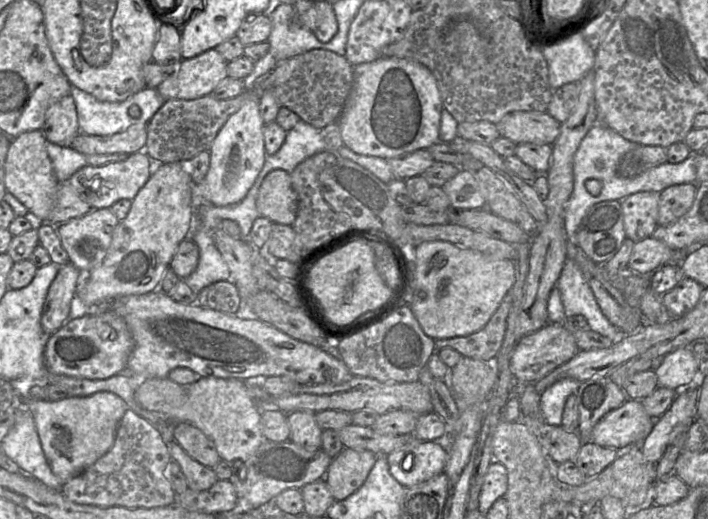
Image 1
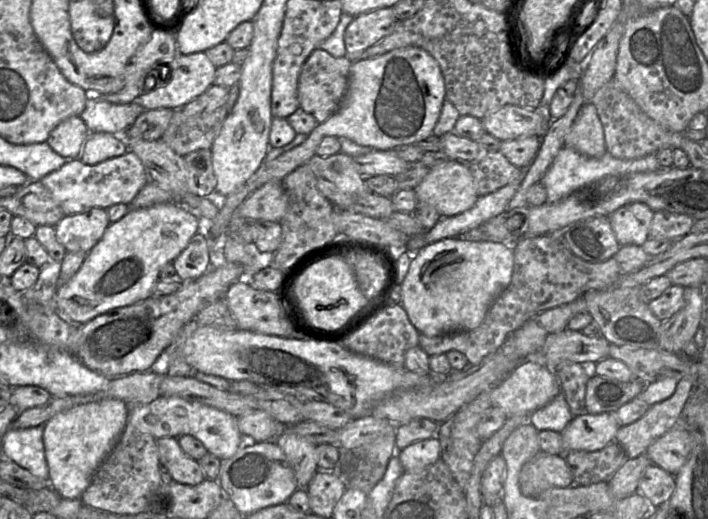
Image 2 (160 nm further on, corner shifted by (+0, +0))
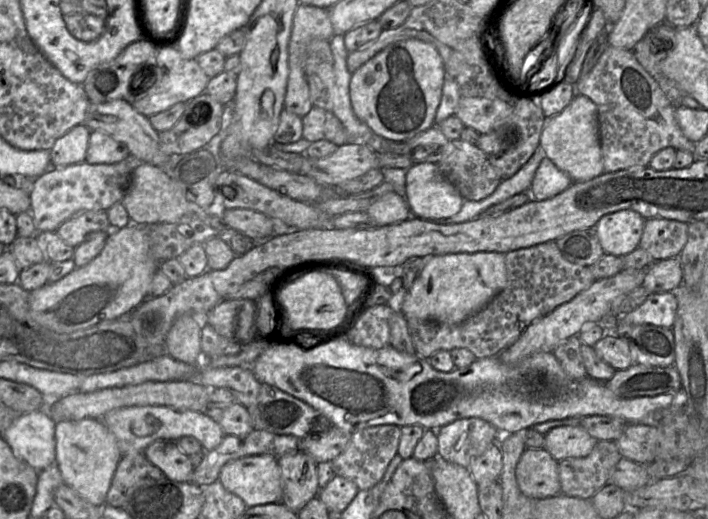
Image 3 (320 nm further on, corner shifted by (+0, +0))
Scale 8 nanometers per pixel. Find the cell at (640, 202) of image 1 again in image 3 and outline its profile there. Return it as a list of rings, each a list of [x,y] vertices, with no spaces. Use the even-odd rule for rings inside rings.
[[[633,210],[603,216],[595,225],[605,254],[623,257],[639,247],[646,219]]]

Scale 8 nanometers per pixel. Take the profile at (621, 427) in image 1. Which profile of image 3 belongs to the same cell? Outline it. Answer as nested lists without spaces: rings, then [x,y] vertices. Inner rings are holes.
[[[559,426],[544,435],[544,449],[556,460],[589,455],[597,443],[582,426]]]

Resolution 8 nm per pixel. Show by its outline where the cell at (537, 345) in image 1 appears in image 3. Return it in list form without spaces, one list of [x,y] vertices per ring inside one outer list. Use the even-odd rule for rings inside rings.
[[[607,333],[593,346],[593,349],[599,358],[616,371],[627,369],[636,363],[627,342],[613,333]]]

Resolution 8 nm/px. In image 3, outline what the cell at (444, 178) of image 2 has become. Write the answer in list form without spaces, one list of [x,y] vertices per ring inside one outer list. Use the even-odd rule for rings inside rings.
[[[436,163],[413,164],[406,172],[406,195],[412,216],[438,221],[457,214],[465,201],[457,188],[440,172]]]

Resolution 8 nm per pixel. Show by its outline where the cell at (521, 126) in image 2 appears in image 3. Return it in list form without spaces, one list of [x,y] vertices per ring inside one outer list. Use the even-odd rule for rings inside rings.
[[[461,97],[455,115],[465,127],[486,134],[498,127],[513,112],[513,104],[499,98]]]

